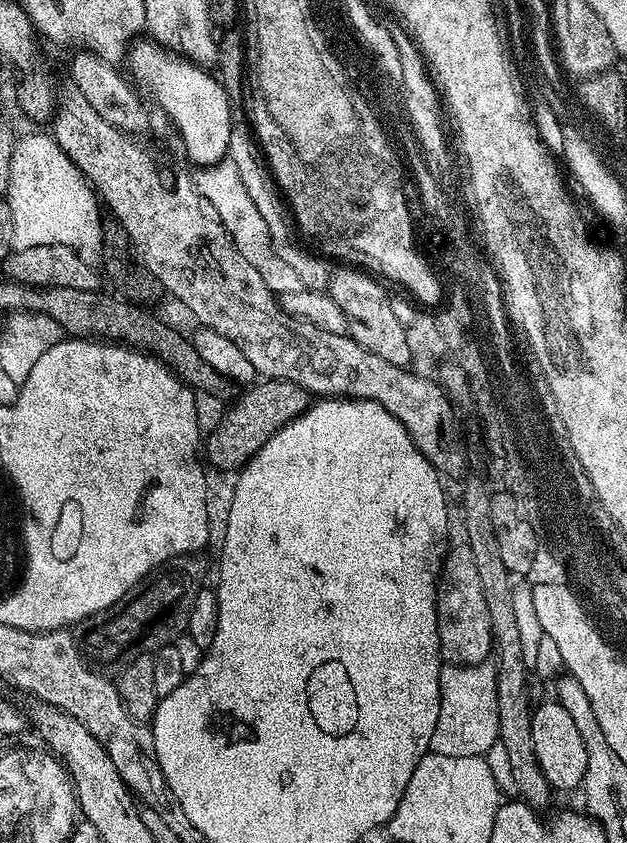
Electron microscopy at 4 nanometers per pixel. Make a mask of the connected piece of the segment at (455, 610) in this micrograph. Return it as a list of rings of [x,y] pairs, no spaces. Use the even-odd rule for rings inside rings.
[[[453,543],[444,553],[444,563],[440,566],[440,579],[436,582],[436,621],[440,639],[440,655],[449,664],[483,664],[493,655],[492,627],[490,612],[486,610],[486,598],[482,590],[482,578],[478,578],[474,554],[467,543]]]

